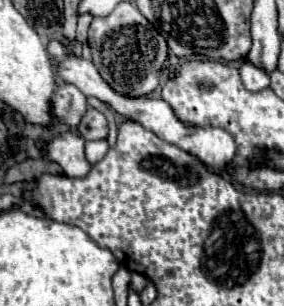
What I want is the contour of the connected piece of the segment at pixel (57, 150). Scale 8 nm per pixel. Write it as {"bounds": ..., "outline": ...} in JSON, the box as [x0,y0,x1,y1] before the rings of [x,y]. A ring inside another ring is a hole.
{"bounds":[45,130,91,178],"outline":[[[69,130],[47,142],[45,156],[57,162],[63,168],[65,176],[81,178],[91,170],[91,164],[85,160],[83,146],[85,146],[85,140],[77,132]]]}

